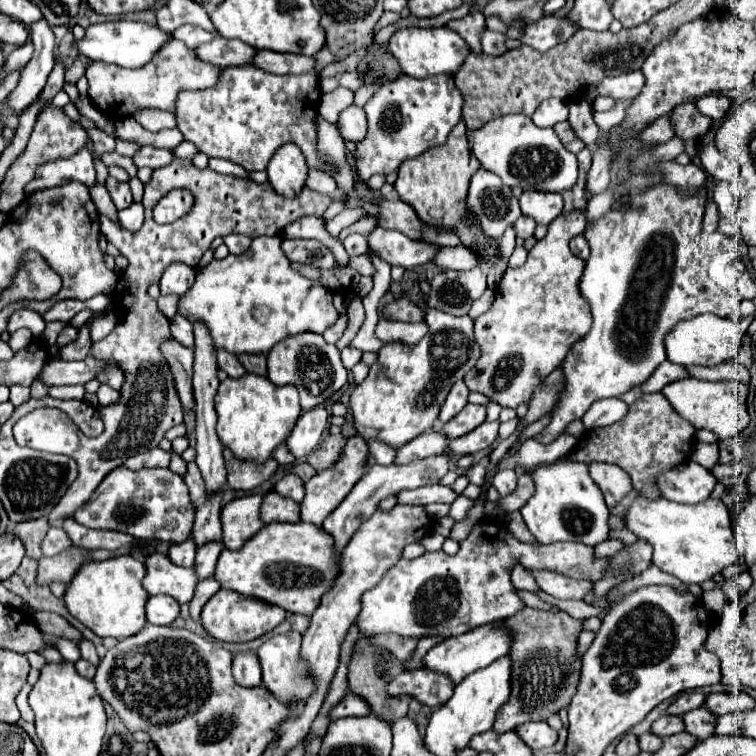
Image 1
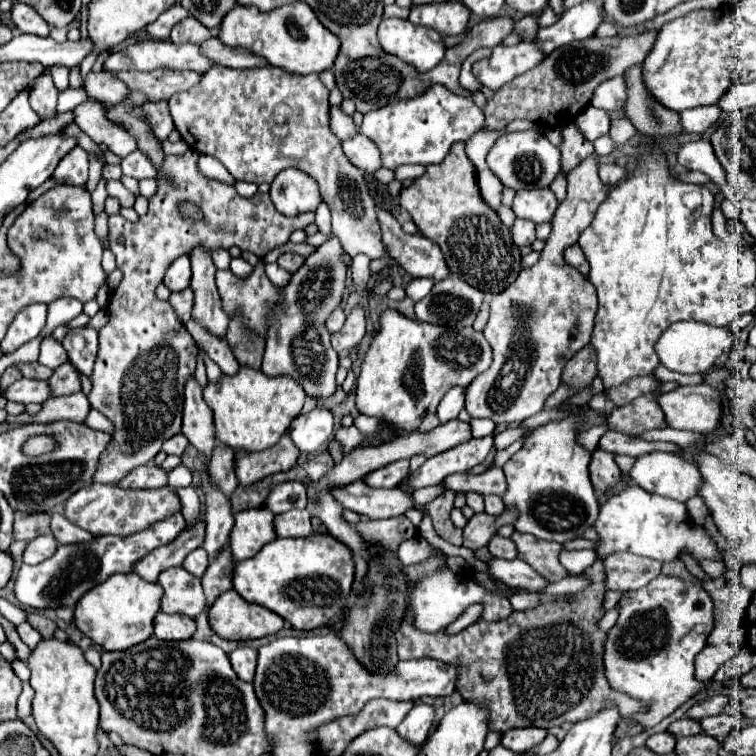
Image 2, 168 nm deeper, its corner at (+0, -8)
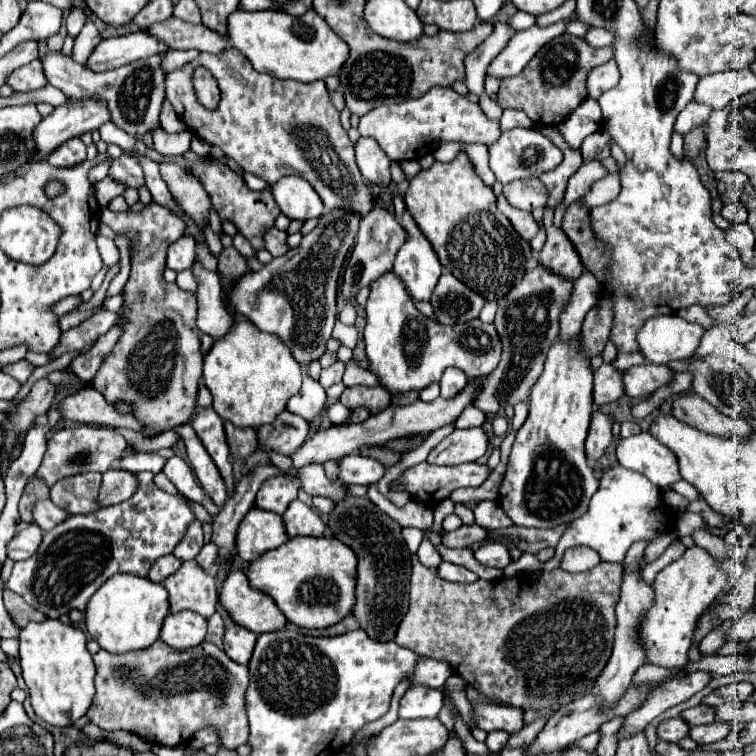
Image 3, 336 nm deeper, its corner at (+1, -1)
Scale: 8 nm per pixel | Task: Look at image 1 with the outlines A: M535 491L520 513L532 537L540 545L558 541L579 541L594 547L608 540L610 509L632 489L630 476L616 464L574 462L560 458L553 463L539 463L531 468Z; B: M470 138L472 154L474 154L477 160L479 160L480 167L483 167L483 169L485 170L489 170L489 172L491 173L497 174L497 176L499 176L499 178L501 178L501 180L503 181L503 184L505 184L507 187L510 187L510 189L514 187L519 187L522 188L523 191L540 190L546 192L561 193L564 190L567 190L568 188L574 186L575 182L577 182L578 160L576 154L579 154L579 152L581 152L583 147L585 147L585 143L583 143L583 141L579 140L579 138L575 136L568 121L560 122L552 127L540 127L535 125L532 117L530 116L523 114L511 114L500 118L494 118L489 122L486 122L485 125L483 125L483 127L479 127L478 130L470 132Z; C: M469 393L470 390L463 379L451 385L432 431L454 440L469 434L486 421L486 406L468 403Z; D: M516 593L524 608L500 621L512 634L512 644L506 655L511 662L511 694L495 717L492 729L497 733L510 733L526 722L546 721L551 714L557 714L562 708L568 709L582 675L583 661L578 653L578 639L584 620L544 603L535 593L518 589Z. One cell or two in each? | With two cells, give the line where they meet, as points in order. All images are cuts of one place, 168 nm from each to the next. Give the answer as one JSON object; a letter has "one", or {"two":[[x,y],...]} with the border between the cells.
{"A":{"two":[[588,464],[588,474],[600,489],[605,505],[609,509]]},"B":{"two":[[552,126],[558,139],[575,155]]},"C":{"two":[[467,402],[447,421],[437,424]]},"D":{"two":[[524,607],[541,609],[558,609]]}}

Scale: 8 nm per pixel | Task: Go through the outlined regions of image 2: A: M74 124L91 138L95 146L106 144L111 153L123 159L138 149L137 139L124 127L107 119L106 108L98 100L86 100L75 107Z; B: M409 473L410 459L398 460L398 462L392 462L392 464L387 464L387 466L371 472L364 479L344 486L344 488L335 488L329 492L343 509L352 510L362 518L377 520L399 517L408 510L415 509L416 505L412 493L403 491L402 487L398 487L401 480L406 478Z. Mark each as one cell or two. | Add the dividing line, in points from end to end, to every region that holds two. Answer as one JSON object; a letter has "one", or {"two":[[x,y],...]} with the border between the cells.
{"A":"one","B":{"two":[[363,480],[371,486],[397,487]]}}

